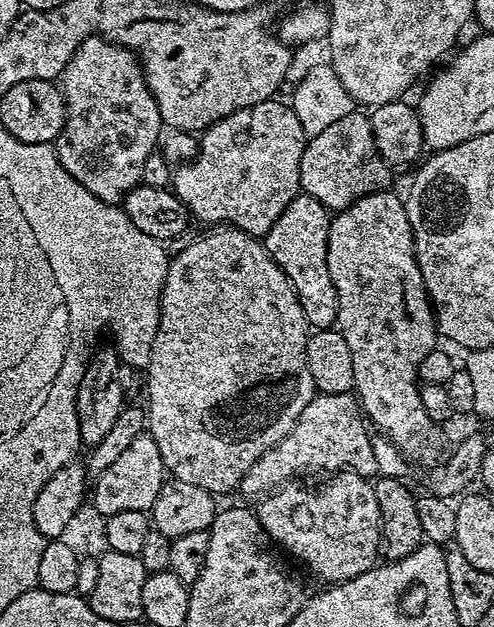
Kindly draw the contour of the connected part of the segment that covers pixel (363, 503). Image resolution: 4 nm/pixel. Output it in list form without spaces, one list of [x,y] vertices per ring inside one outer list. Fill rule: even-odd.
[[[354,469],[335,472],[328,481],[312,488],[300,481],[291,481],[275,492],[262,497],[254,512],[262,523],[269,540],[286,549],[292,556],[302,561],[318,578],[327,584],[340,584],[375,568],[382,551],[380,529],[380,508],[377,493],[371,480],[366,481]]]

